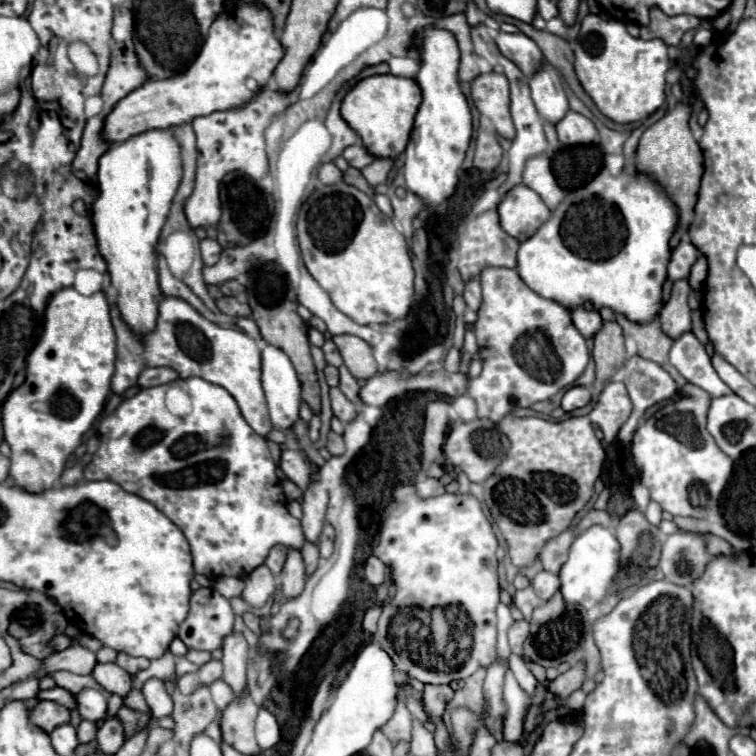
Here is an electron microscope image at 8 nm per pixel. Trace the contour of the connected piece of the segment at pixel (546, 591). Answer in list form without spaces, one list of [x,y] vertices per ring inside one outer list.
[[[542,571],[534,577],[532,581],[532,589],[536,591],[536,595],[542,599],[542,601],[548,601],[560,587],[560,581],[558,581],[558,575],[552,575],[548,571]]]

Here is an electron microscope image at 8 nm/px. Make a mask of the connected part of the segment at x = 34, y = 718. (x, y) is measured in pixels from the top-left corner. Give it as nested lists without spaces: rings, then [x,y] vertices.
[[[38,701],[30,711],[28,719],[32,725],[40,727],[42,731],[50,733],[58,725],[64,725],[70,721],[70,711],[54,701]]]

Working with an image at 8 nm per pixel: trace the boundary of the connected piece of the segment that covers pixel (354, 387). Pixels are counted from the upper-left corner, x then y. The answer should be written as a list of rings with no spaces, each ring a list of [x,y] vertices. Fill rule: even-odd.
[[[342,365],[340,367],[340,391],[358,407],[358,409],[362,409],[362,403],[360,403],[360,395],[358,395],[358,391],[360,391],[360,385],[358,385],[358,381],[350,375],[350,371],[346,369],[346,365]]]

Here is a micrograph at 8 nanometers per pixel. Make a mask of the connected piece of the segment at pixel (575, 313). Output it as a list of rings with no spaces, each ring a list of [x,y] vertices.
[[[584,307],[572,309],[572,321],[574,321],[576,329],[578,329],[586,339],[594,337],[594,335],[600,331],[600,327],[604,325],[604,321],[602,321],[602,317],[600,317],[598,311],[586,311]]]

